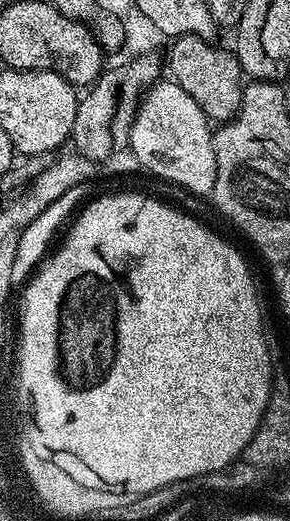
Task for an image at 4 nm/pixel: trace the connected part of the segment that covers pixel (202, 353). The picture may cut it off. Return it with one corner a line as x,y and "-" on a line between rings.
119,191
116,195
93,199
74,216
67,240
54,248
55,256
53,251
21,291
23,324
19,327
17,379
27,379
27,387
31,387
31,395
35,395
35,411
39,411
39,443
43,443
59,463
67,463
67,467
79,475
81,485
89,489
146,491
180,476
198,480
200,473
219,467
235,455
239,447
249,445
271,396
271,351
263,336
263,311
259,308
255,279
237,248
230,247
217,232
210,231
193,216
151,195

